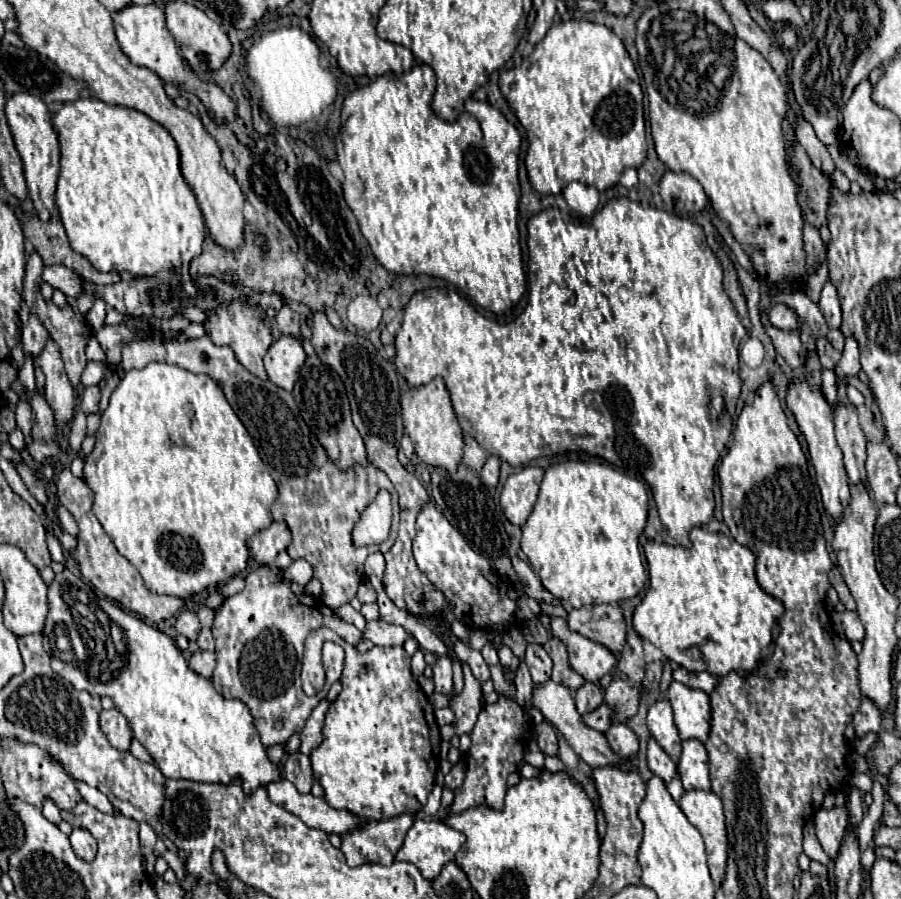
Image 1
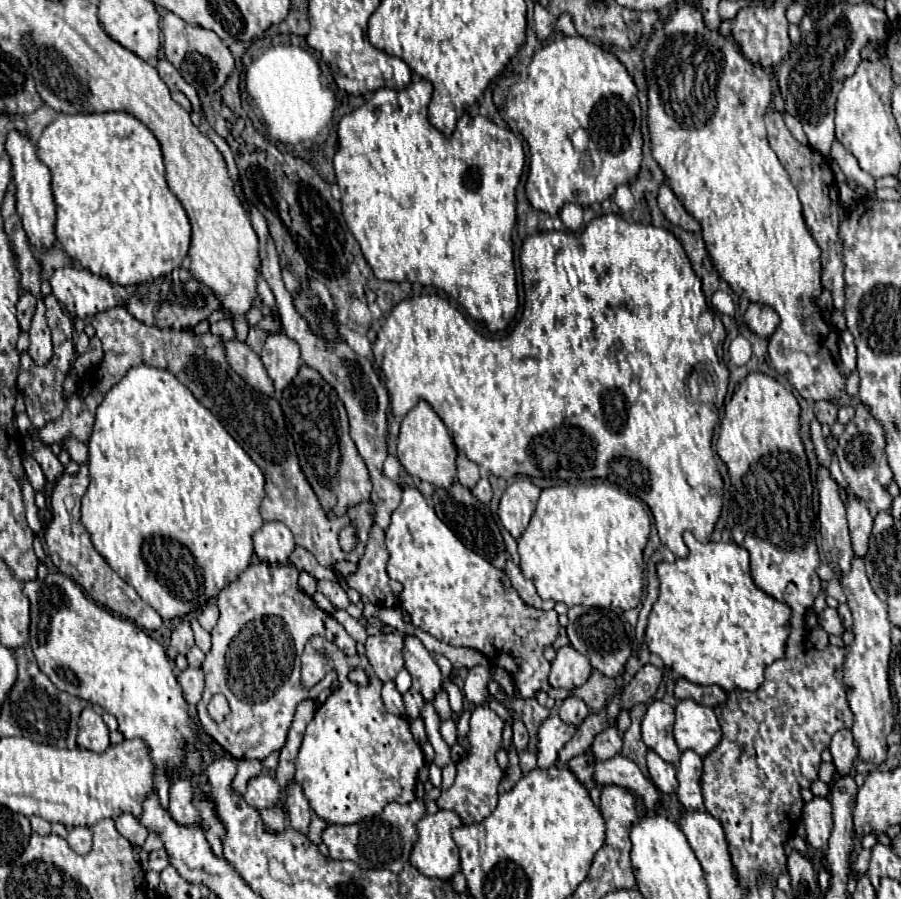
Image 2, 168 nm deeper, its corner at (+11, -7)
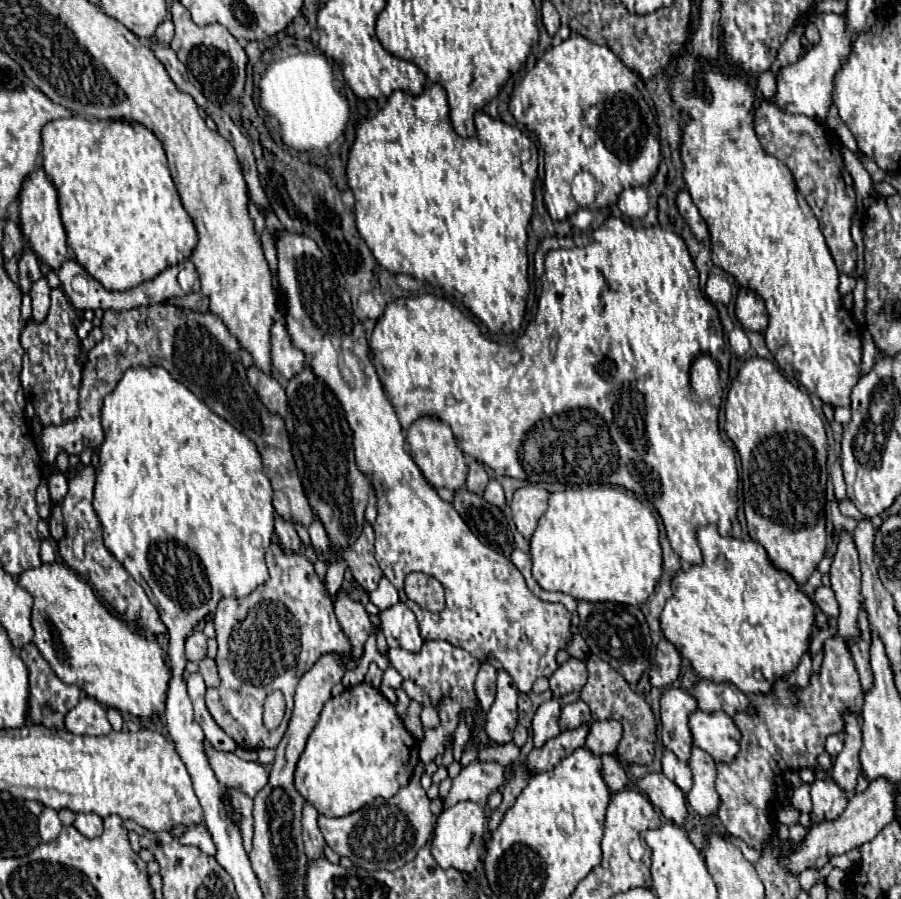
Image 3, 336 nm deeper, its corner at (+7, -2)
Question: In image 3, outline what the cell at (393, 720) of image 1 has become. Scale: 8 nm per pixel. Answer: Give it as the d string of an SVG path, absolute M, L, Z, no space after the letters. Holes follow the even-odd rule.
M362 682L354 688L346 688L340 696L334 696L324 704L320 720L312 730L308 744L298 760L294 786L298 794L318 810L318 814L346 816L370 804L378 796L394 796L400 786L408 784L408 778L412 776L418 760L418 742L404 728L394 706L374 686Z

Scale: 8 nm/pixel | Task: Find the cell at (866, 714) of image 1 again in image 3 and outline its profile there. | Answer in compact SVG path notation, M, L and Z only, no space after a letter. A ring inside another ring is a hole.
M832 734L832 736L828 736L826 742L824 742L824 748L826 748L826 752L828 752L832 758L836 758L836 754L842 750L842 746L844 746L844 734Z

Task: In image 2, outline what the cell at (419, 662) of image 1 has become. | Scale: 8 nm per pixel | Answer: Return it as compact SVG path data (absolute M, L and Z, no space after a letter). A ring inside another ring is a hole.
M402 669L398 675L396 675L396 689L404 695L408 689L410 689L410 685L412 685L412 677L410 677L410 673L406 671L406 669Z

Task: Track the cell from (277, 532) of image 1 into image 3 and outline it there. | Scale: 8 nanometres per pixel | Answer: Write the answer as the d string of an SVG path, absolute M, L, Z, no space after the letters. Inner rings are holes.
M280 516L276 518L276 536L278 536L278 542L292 552L298 552L302 548L302 542L300 542L294 526Z

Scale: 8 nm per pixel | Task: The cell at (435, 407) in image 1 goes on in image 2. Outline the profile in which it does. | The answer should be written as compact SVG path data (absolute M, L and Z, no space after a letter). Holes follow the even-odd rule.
M420 399L408 415L400 423L400 437L398 437L398 459L404 465L404 469L418 477L420 481L428 481L436 487L450 487L456 479L456 447L454 441L442 423L442 419L436 415L436 411L430 407L428 401Z

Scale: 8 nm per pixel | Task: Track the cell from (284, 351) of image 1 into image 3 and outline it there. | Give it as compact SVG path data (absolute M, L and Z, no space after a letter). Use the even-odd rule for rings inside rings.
M276 314L276 318L274 318L270 344L272 344L272 366L284 380L290 380L304 368L304 360L306 360L304 352L292 346L280 314Z

